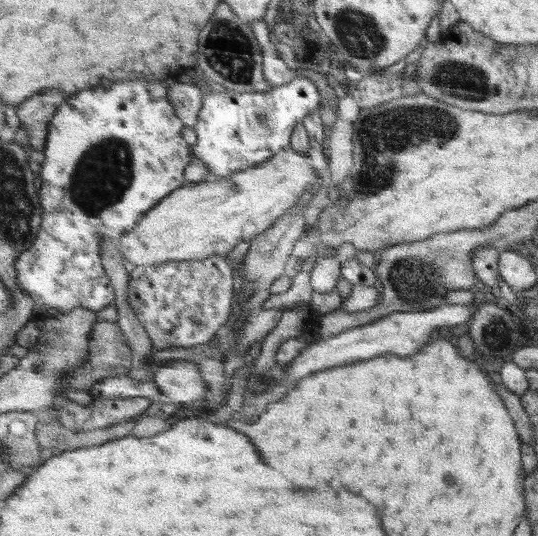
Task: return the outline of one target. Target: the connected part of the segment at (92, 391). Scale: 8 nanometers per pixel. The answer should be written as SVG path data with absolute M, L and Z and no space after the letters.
M105 376L98 382L95 382L89 389L88 394L94 398L111 399L112 397L144 397L153 398L155 401L167 400L153 381L137 381L125 376Z

